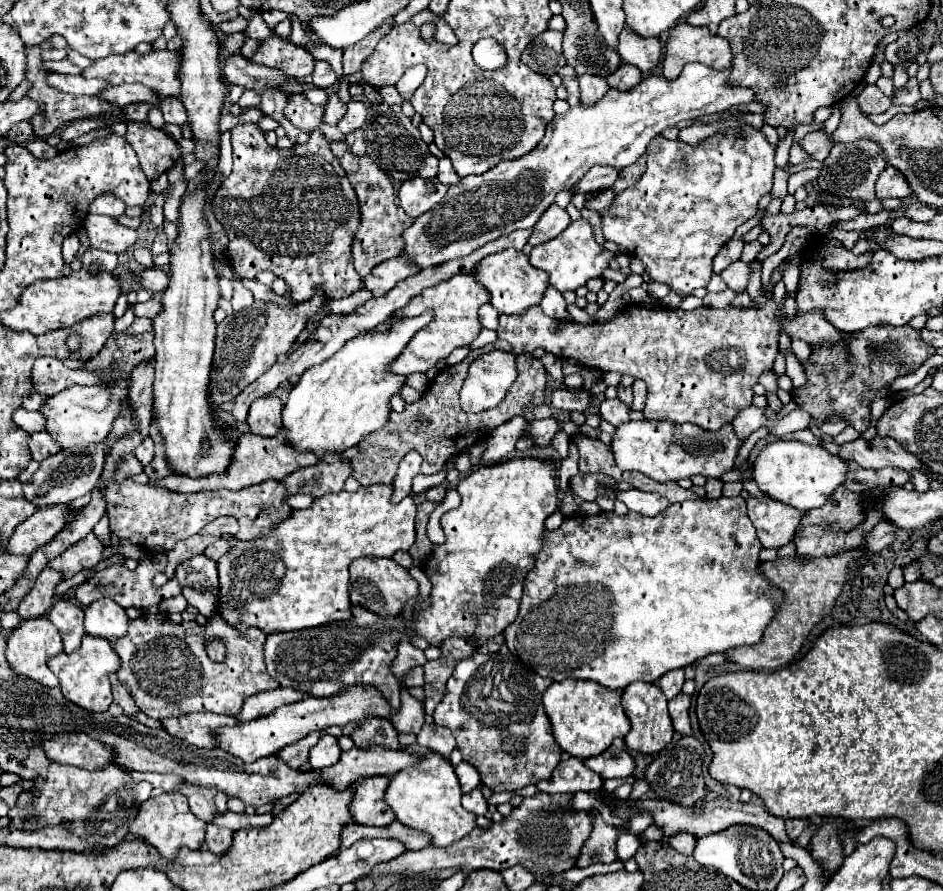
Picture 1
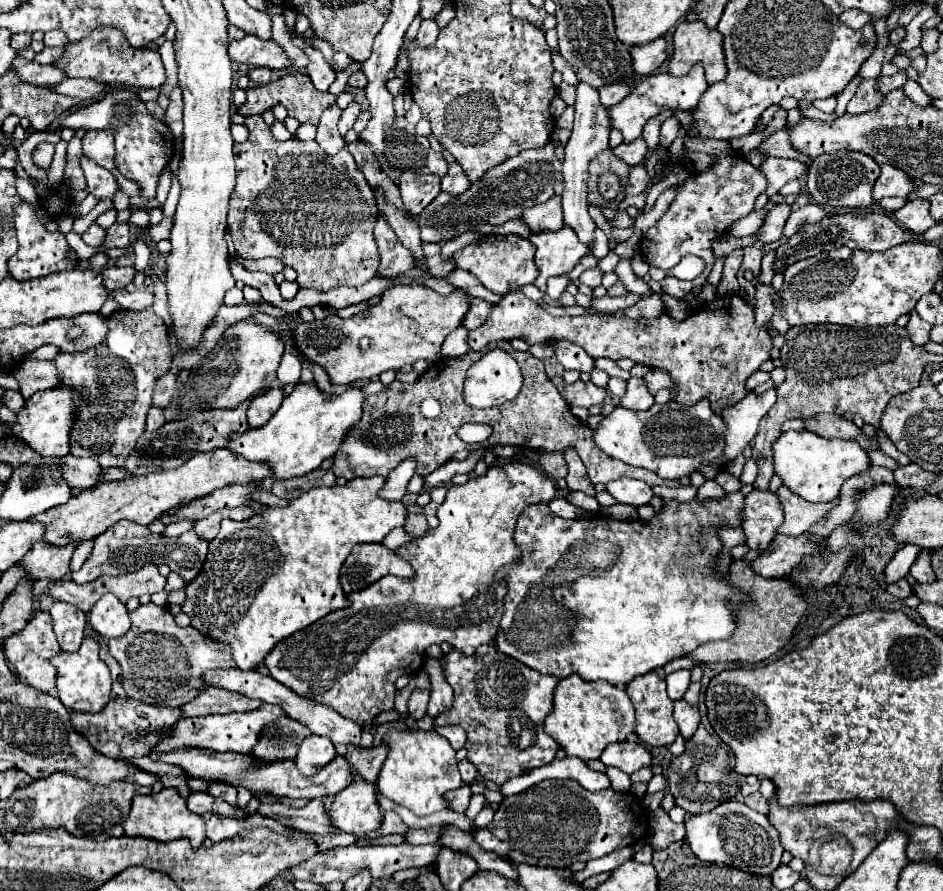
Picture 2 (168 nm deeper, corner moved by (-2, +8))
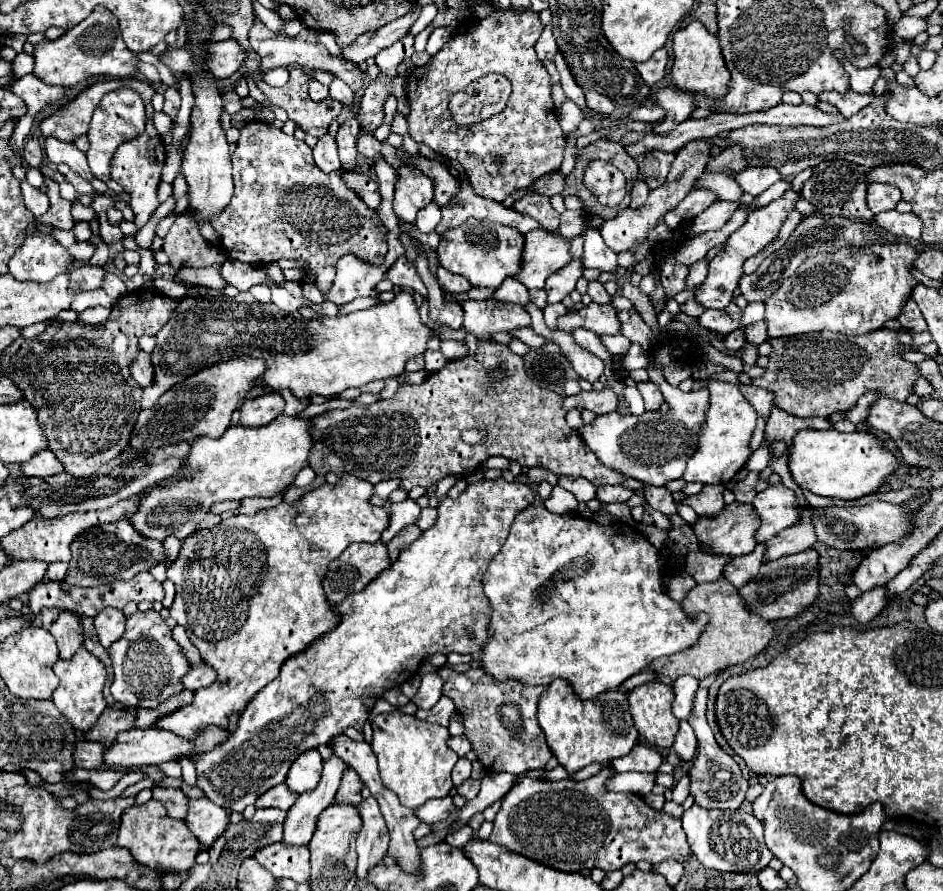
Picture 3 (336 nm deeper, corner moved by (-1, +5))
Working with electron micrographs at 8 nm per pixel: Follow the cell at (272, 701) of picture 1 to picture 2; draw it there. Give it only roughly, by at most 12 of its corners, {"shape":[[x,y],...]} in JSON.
{"shape":[[208,686],[184,704],[184,716],[252,712],[260,702]]}

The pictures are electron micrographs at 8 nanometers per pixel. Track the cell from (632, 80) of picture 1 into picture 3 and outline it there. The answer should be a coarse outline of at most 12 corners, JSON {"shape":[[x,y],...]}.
{"shape":[[585,91],[587,107],[599,115],[611,115],[613,101],[595,91]]}

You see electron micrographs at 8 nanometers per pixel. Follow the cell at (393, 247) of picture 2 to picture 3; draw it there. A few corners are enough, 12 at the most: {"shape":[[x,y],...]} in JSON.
{"shape":[[405,259],[387,271],[387,279],[427,297],[417,269]]}

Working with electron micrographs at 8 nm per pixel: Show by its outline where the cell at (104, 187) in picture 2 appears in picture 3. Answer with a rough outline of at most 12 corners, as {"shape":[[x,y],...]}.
{"shape":[[45,139],[47,159],[65,163],[83,179],[91,181],[91,169],[75,143]]}

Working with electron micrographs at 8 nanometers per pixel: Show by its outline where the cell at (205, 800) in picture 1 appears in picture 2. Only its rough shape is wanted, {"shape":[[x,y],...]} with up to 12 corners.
{"shape":[[148,756],[128,760],[154,772],[162,784],[176,788],[182,798],[192,794],[188,774],[180,766],[152,762]]}

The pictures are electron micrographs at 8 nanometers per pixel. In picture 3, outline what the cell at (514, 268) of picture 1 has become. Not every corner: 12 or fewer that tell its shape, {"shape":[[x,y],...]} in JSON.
{"shape":[[469,217],[441,235],[443,269],[497,289],[521,265],[515,227]]}

